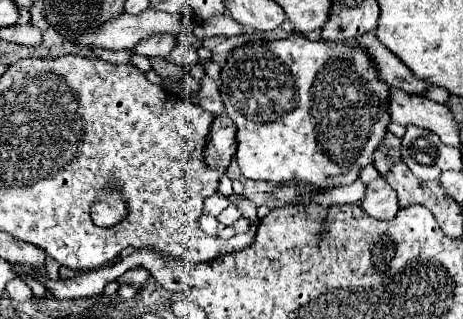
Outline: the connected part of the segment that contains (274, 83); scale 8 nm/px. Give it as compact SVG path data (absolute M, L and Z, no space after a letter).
M293 34L283 40L255 40L249 44L243 44L239 48L233 48L233 52L227 56L223 68L221 68L221 80L219 80L219 92L225 106L227 116L237 126L237 164L245 178L263 180L263 182L307 182L317 188L333 188L333 186L345 186L353 184L359 178L359 170L373 162L373 150L383 142L387 134L387 126L391 124L389 118L389 94L391 86L387 82L381 82L377 74L377 66L373 64L373 58L369 58L367 50L353 42L333 42L333 40L309 40L305 36Z

